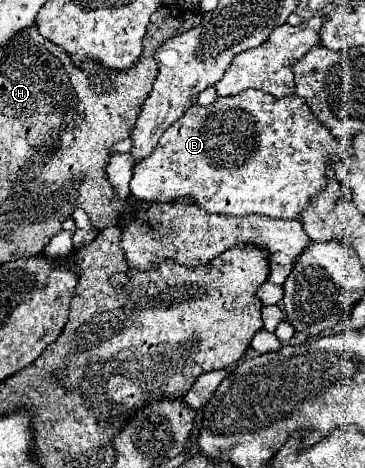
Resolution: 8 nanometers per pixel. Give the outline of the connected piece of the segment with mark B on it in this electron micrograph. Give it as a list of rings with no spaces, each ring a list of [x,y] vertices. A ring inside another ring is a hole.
[[[243,90],[241,94],[235,96],[221,96],[217,98],[211,106],[201,106],[201,104],[193,104],[185,116],[181,116],[177,122],[173,122],[165,134],[161,136],[157,148],[141,162],[135,164],[133,168],[133,180],[131,180],[131,194],[139,200],[147,200],[147,202],[177,202],[181,198],[191,198],[193,204],[201,206],[203,210],[211,212],[211,214],[227,214],[227,216],[245,216],[245,214],[261,214],[261,216],[269,216],[269,218],[297,218],[299,212],[305,208],[307,200],[311,200],[317,192],[321,192],[327,184],[327,164],[333,158],[341,158],[341,156],[349,156],[349,148],[343,144],[337,144],[337,140],[333,140],[331,132],[325,128],[323,122],[317,120],[317,116],[309,110],[309,106],[299,98],[299,96],[285,96],[285,98],[277,98],[271,96],[267,92],[261,90]]]

